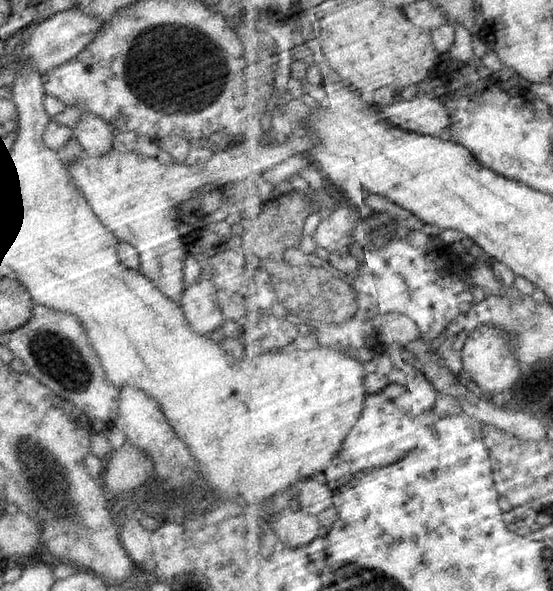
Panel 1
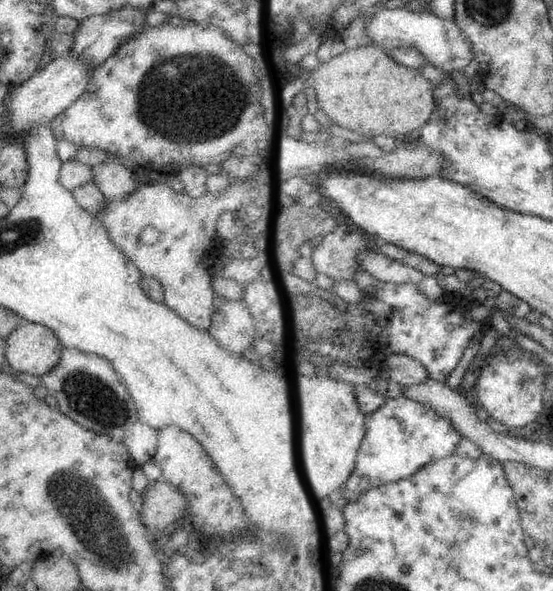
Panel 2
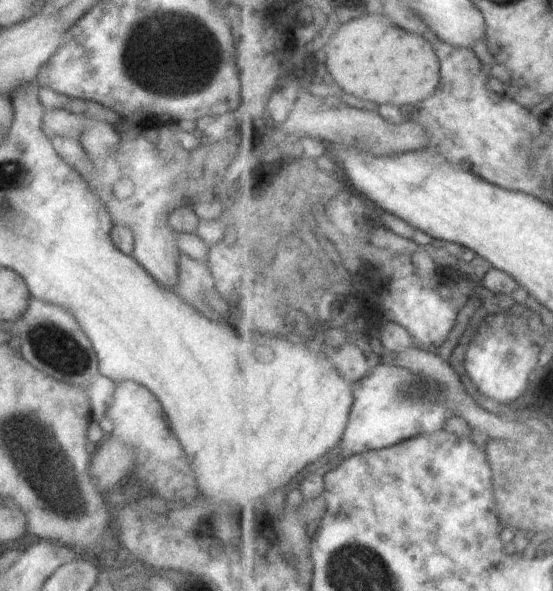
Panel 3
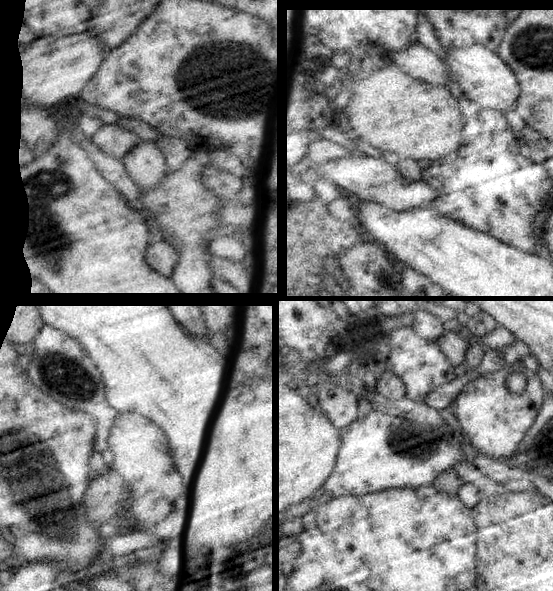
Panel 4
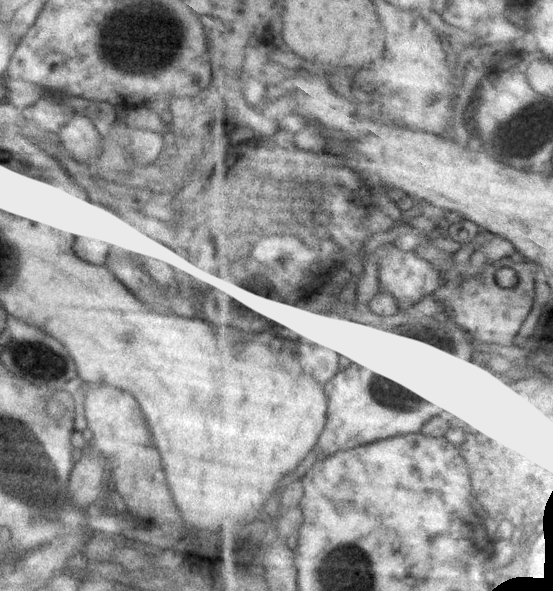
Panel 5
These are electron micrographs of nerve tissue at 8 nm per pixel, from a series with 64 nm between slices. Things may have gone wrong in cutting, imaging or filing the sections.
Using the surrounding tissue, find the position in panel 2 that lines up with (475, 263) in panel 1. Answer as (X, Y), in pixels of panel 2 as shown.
(490, 301)

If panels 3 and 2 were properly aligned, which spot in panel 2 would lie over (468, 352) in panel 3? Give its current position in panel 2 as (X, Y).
(479, 377)

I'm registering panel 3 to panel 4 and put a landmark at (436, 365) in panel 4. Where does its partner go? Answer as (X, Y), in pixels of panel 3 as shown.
(438, 313)

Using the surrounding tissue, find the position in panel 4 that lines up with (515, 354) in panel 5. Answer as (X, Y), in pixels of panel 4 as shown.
(511, 465)

